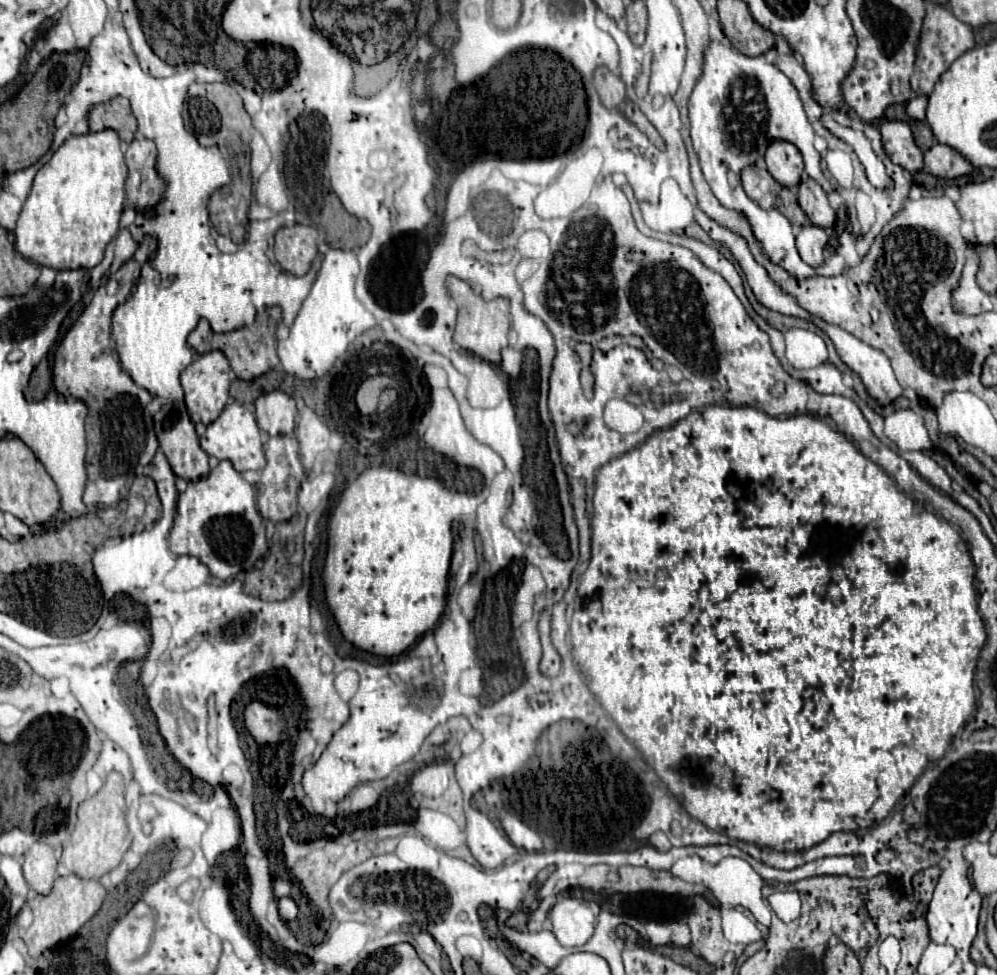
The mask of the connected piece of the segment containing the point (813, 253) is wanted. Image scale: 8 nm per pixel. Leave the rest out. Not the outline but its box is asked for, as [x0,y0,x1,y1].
[796,226,828,266]

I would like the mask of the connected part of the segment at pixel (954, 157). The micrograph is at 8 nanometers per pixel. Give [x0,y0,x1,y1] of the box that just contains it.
[924,144,974,178]

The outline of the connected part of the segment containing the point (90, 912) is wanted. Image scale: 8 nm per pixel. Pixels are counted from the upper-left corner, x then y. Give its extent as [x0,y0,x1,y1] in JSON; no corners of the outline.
[22,874,108,958]

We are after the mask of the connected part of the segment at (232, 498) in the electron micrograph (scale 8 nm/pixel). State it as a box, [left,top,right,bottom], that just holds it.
[170,460,266,580]

